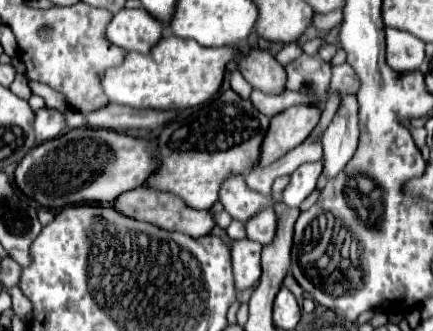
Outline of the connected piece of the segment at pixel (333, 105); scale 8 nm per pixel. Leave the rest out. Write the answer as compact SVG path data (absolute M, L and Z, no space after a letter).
M334 94L329 97L327 103L323 109L320 121L318 125L314 128L311 135L312 137L322 137L324 131L327 129L328 125L331 123L339 105L341 98Z

